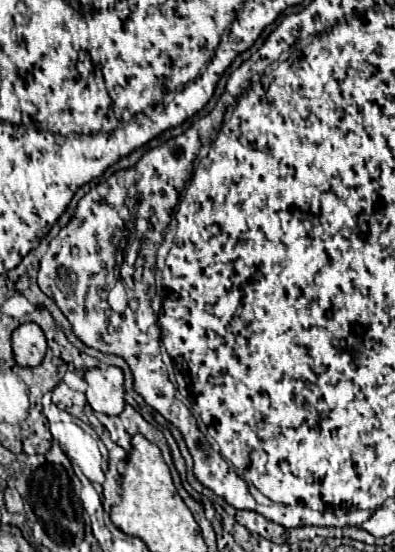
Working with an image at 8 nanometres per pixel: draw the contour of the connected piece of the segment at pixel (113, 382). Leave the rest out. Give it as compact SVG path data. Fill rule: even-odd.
M95 367L85 371L87 401L97 413L119 415L125 407L123 371L119 367Z

